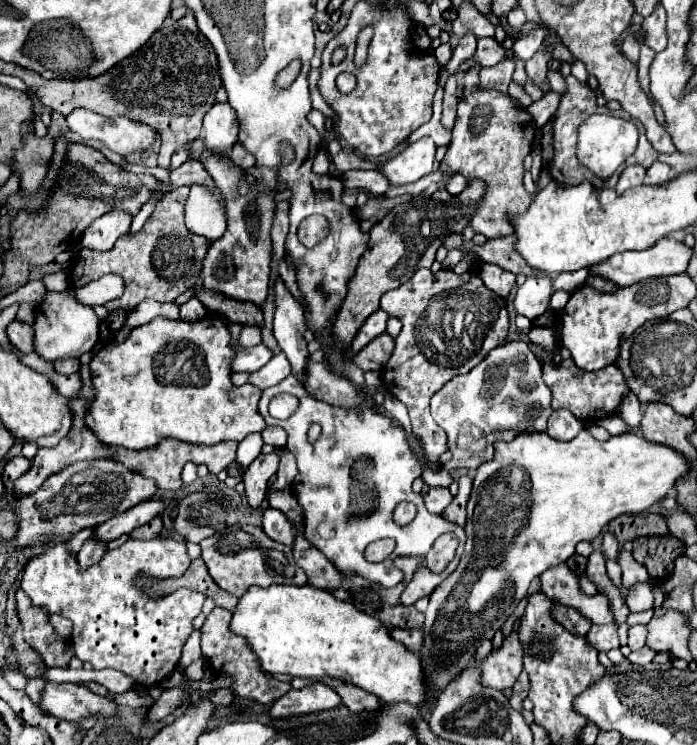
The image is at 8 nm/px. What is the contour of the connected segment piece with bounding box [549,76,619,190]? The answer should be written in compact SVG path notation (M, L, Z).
M565 76L565 84L567 84L567 90L565 94L561 94L561 102L559 102L559 108L555 110L555 114L551 116L551 126L553 126L553 148L555 148L555 154L553 154L553 162L551 162L551 168L549 168L549 174L555 182L559 184L579 184L583 180L589 180L593 182L599 190L605 190L605 188L615 188L615 182L617 182L617 174L611 176L609 180L597 180L587 168L583 168L579 162L577 162L577 156L575 156L575 142L577 142L577 128L579 124L589 118L591 114L595 112L601 112L601 108L597 106L595 102L595 92L589 88L589 84L585 82L579 82L575 76Z

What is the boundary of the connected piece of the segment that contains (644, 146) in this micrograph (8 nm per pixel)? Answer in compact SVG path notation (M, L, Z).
M637 124L637 128L639 128L639 134L641 134L641 136L639 136L639 146L637 146L635 154L627 160L627 166L639 164L639 166L643 166L643 168L649 168L649 166L657 160L659 152L647 142L647 138L645 138L645 130L641 128L641 124Z

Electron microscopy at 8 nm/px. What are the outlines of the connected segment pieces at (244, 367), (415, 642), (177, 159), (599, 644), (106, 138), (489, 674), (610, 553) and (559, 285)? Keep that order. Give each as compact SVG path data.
M265 344L253 348L241 348L233 360L233 372L257 372L273 358L273 352Z
M393 628L391 636L399 642L403 642L407 646L407 650L413 652L421 652L421 644L423 644L423 632L421 630L401 630L401 628Z
M185 144L185 146L179 148L177 152L173 155L171 159L170 167L168 171L178 168L189 158L189 144Z
M617 624L609 626L591 626L587 634L587 642L597 650L597 652L609 652L613 648L619 648L619 638L617 638Z
M75 108L67 116L67 126L83 140L99 140L111 152L123 158L129 154L147 152L155 144L155 140L159 140L153 126L147 126L143 122L131 122L123 116L107 118L83 108Z
M515 622L513 632L503 638L503 644L489 652L485 660L479 662L481 684L497 690L507 690L515 684L523 670L523 644L517 636L519 622Z
M603 532L603 544L601 544L601 550L603 550L605 560L617 560L619 544L617 544L617 538L615 538L611 532Z
M581 268L581 270L577 270L577 272L565 272L565 274L561 274L561 276L555 276L555 278L553 278L553 288L555 288L555 290L573 292L575 288L579 288L579 286L585 282L587 272L589 272L589 268Z

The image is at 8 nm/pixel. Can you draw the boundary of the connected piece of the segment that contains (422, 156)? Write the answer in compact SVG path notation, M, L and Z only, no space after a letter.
M425 136L425 138L417 140L415 144L403 148L391 160L387 160L387 164L383 166L381 172L389 178L391 184L397 184L397 186L415 182L433 170L435 150L437 150L437 146L435 146L433 138Z

